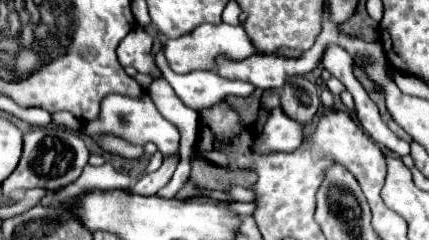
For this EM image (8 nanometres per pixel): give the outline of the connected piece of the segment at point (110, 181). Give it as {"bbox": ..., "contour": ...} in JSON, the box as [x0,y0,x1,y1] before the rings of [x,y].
{"bbox":[41,162,131,206],"contour":[[[106,162],[98,167],[87,164],[76,181],[55,194],[47,194],[41,199],[41,204],[49,206],[53,203],[64,202],[87,190],[129,189],[131,184],[127,176],[115,170],[110,163]]]}

